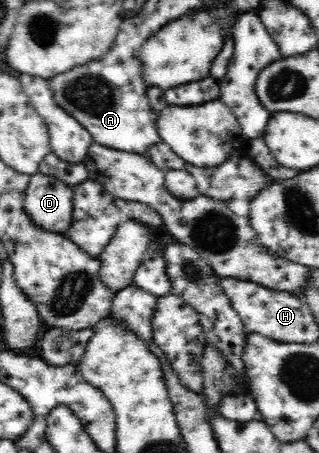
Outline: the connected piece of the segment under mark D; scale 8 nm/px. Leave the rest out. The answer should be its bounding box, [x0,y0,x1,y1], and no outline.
[24,174,74,237]

